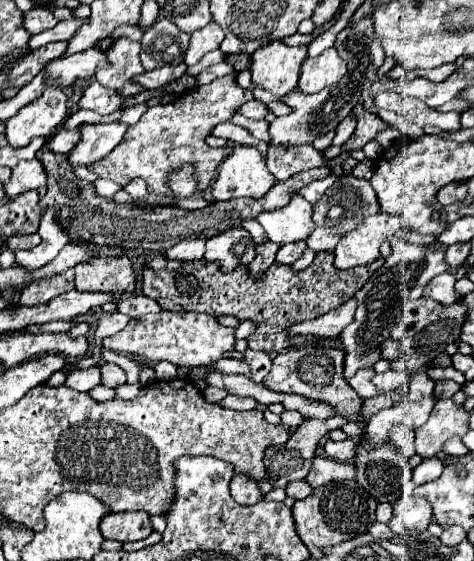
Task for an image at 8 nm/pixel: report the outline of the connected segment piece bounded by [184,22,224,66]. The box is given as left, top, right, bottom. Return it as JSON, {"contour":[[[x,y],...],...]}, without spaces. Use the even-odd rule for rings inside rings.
{"contour":[[[212,22],[212,24],[208,24],[206,28],[194,32],[192,38],[190,38],[190,48],[188,48],[188,52],[186,52],[184,62],[186,62],[188,66],[198,64],[204,54],[220,48],[220,42],[222,42],[222,40],[224,40],[224,32],[222,32],[222,28],[220,28],[216,22]]]}

